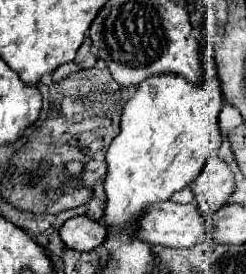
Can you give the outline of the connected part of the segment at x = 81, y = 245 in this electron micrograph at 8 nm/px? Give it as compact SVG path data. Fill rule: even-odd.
M74 216L70 220L66 220L60 226L60 238L62 242L78 252L90 252L96 246L100 246L106 236L108 236L108 228L88 216Z

